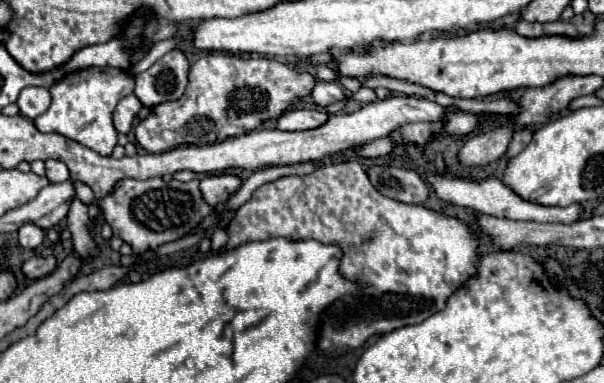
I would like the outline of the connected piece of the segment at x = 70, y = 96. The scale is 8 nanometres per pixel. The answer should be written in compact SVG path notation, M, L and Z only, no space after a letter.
M87 67L79 71L65 73L57 83L49 87L53 97L51 107L33 119L35 127L41 133L59 133L69 137L99 155L111 155L117 145L117 129L113 127L113 111L117 103L133 93L135 77L125 69L103 69L103 67Z

